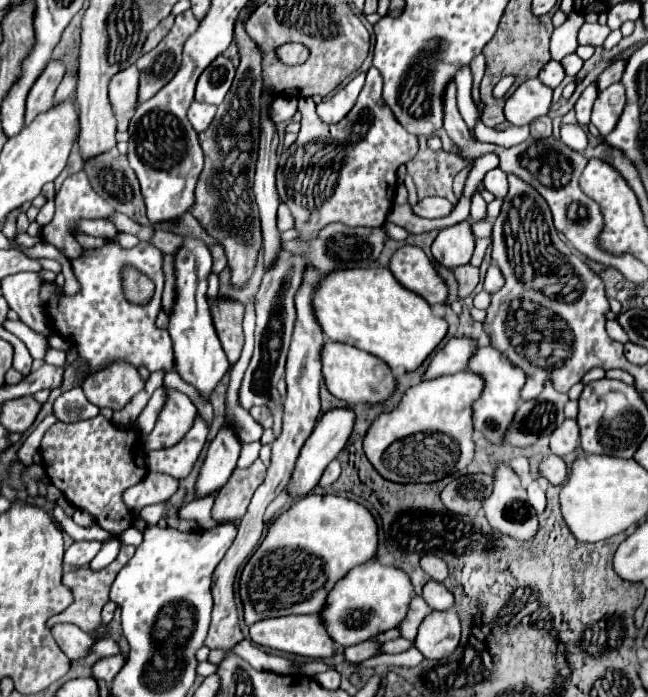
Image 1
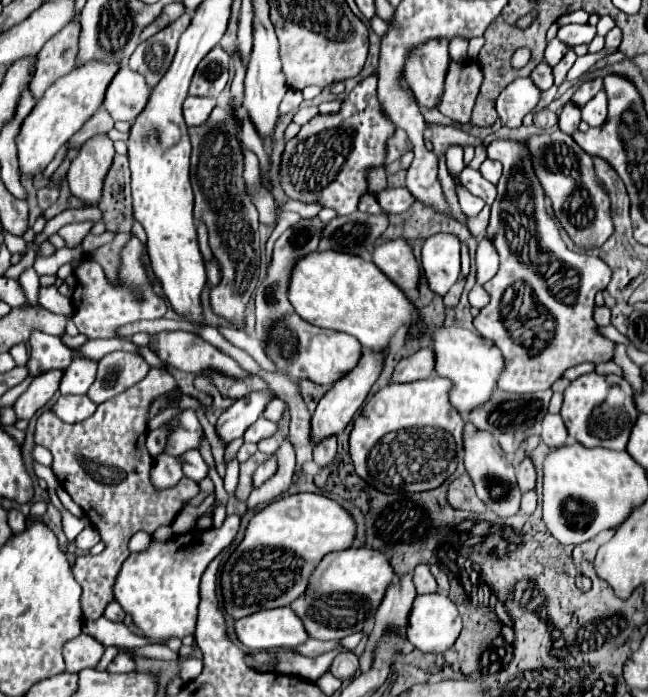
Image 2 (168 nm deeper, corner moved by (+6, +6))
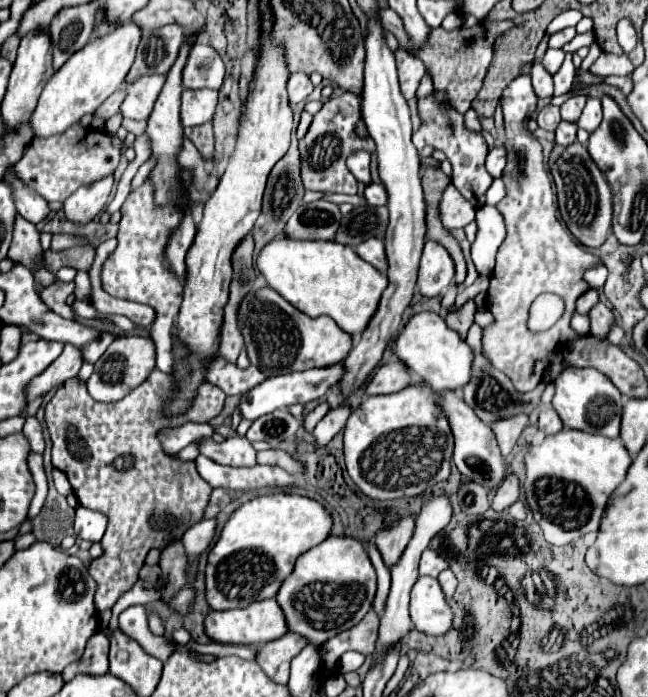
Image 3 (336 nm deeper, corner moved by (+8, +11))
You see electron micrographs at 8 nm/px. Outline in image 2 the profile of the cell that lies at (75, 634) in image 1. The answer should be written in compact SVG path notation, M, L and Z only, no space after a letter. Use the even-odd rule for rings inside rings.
M77 636L63 644L63 658L67 664L67 672L79 672L83 668L95 668L101 660L105 648L91 636Z

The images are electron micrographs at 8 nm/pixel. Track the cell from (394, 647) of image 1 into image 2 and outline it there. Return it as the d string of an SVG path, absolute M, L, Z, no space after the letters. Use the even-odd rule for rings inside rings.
M353 652L337 654L335 660L331 662L331 668L329 668L329 672L339 680L351 680L357 674L357 670L359 670L359 662Z

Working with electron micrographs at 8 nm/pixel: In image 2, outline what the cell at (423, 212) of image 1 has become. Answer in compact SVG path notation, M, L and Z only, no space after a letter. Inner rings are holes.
M387 188L377 194L377 200L387 214L403 214L415 204L415 198L409 194L407 188Z

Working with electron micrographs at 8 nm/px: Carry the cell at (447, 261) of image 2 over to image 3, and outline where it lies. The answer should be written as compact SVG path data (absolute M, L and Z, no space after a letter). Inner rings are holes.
M427 241L421 257L421 267L419 267L417 291L423 297L441 295L453 281L453 275L455 275L455 267L447 249L443 249L435 241Z

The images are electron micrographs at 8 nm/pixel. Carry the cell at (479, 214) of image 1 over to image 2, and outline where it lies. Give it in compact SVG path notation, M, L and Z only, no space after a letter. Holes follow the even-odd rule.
M451 146L451 148L447 150L447 154L445 154L445 160L447 160L447 168L449 168L449 174L453 176L455 184L457 184L457 186L463 186L461 180L459 180L459 172L465 168L465 164L463 164L463 148Z

